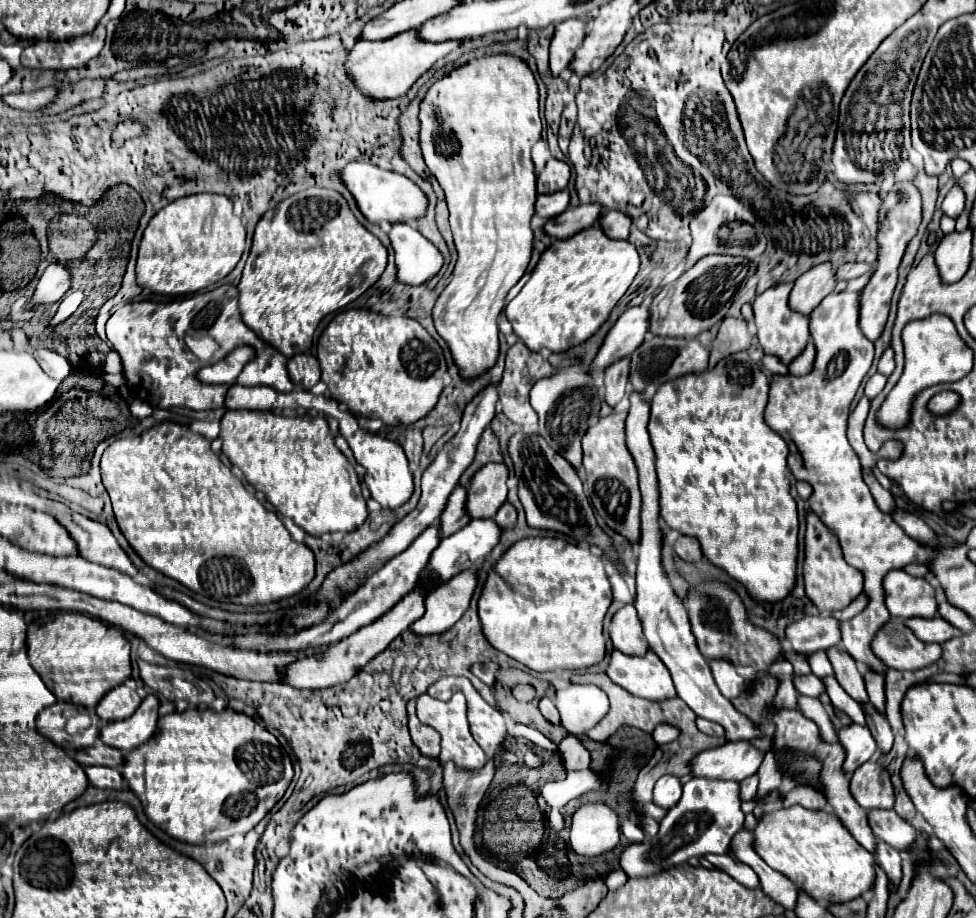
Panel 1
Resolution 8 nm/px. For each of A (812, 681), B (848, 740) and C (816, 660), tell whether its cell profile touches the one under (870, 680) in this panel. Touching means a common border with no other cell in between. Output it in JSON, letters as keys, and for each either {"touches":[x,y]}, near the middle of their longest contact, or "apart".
{"A":"apart","B":"apart","C":"apart"}

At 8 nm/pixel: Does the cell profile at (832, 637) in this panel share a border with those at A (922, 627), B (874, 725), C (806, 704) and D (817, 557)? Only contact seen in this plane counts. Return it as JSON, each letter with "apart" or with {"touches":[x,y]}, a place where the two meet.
{"A":"apart","B":"apart","C":"apart","D":{"touches":[825,613]}}

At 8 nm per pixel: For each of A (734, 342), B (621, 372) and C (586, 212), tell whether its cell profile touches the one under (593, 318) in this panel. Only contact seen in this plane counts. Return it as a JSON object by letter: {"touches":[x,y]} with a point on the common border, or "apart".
{"A":"apart","B":"apart","C":{"touches":[575,233]}}

